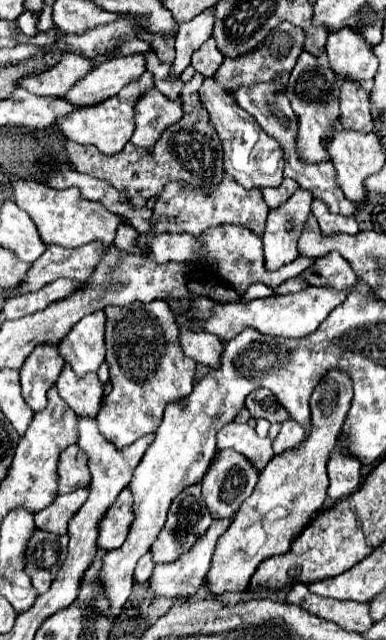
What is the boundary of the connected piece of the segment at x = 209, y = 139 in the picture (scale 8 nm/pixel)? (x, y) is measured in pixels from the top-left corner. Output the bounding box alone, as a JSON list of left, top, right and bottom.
[65,83,225,207]

